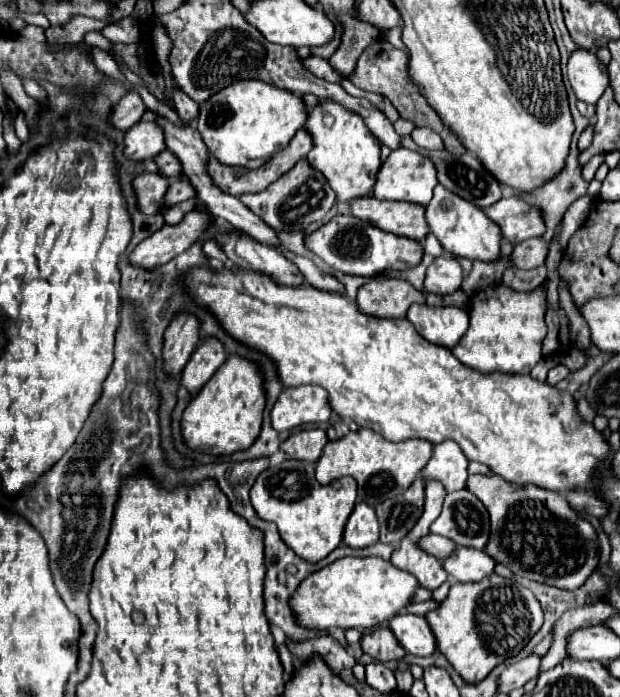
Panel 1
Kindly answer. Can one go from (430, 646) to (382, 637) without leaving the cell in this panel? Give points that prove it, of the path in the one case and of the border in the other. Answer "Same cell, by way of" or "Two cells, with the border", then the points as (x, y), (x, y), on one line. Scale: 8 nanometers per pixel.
Two cells, with the border (387, 625), (389, 629), (392, 630), (394, 636), (396, 637), (396, 640), (398, 640), (398, 642), (402, 645), (402, 648), (404, 648), (407, 654)

